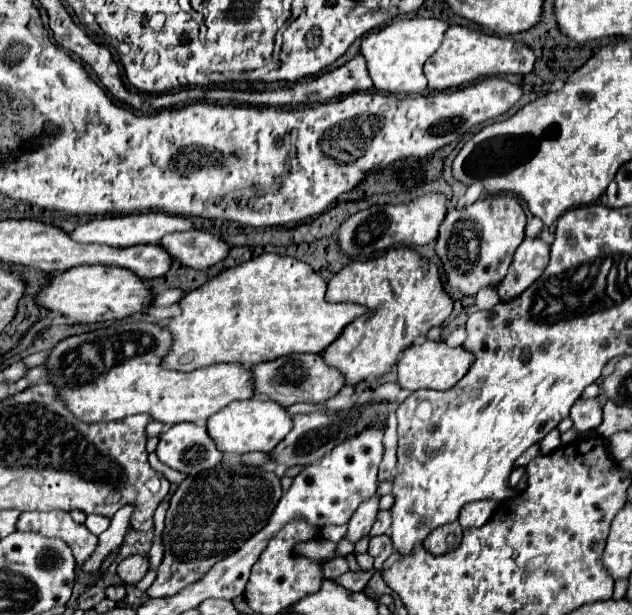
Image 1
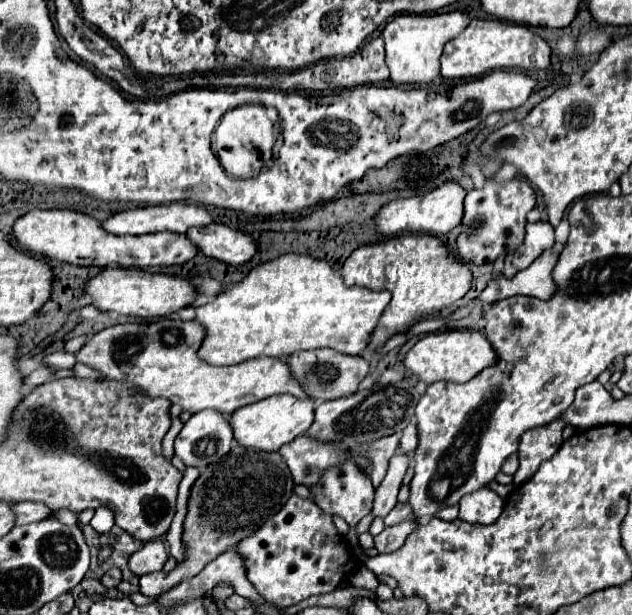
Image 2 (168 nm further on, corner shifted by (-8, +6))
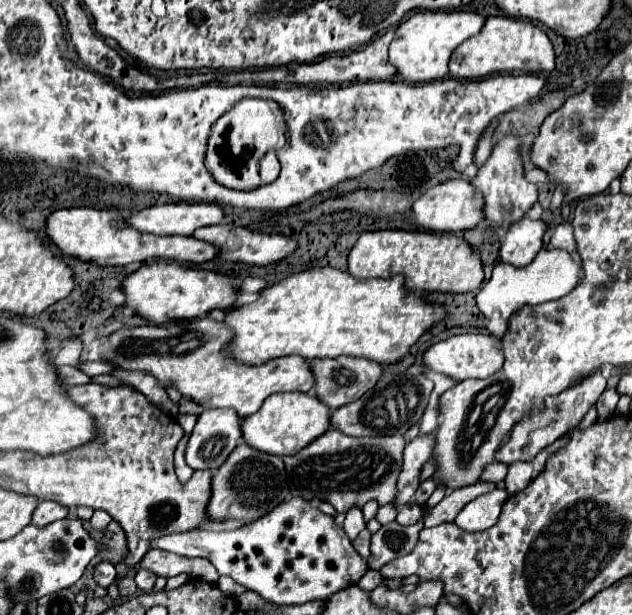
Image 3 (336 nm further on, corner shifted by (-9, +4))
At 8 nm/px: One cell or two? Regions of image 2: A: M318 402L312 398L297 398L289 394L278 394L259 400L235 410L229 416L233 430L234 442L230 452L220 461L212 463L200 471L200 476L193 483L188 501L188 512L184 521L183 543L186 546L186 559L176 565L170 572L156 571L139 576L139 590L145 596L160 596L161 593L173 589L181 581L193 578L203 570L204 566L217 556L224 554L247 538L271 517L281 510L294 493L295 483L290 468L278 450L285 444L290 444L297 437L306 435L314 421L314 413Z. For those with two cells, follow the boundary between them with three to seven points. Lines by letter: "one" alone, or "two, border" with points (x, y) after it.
A: two, border (235, 443), (264, 451), (277, 451)

